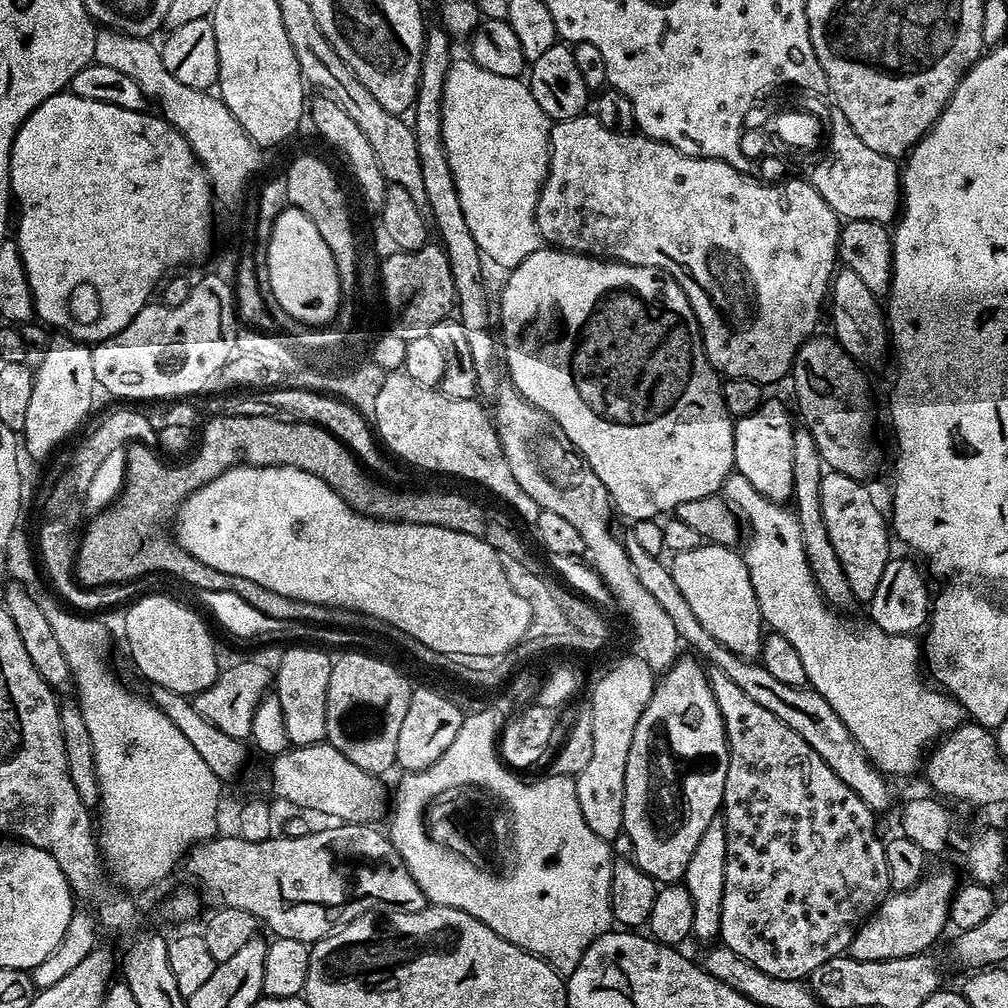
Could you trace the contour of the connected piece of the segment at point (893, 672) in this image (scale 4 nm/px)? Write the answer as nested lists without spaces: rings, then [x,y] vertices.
[[[733,474],[725,480],[722,497],[724,502],[735,512],[739,523],[744,526],[748,524],[748,541],[745,542],[744,548],[742,547],[742,555],[746,566],[750,570],[754,594],[758,598],[760,619],[764,621],[765,625],[771,631],[777,632],[782,638],[786,638],[786,642],[790,642],[790,646],[794,646],[794,650],[798,650],[798,658],[802,658],[802,667],[806,669],[808,684],[815,692],[822,694],[822,698],[826,698],[826,702],[830,702],[830,706],[834,706],[834,714],[838,714],[838,718],[842,718],[842,722],[846,722],[850,734],[854,734],[858,746],[864,751],[865,756],[872,761],[872,767],[879,768],[881,772],[892,778],[895,778],[895,776],[908,776],[915,768],[917,771],[921,767],[922,761],[925,759],[929,749],[945,734],[953,732],[956,728],[960,727],[966,716],[963,706],[954,697],[949,696],[947,692],[941,690],[939,687],[933,686],[926,679],[925,673],[922,671],[921,641],[915,635],[891,636],[883,632],[877,624],[871,622],[855,624],[854,621],[847,620],[844,617],[847,615],[841,614],[837,609],[826,603],[824,595],[820,593],[818,586],[814,582],[814,578],[810,574],[810,566],[806,562],[806,550],[802,546],[802,530],[798,526],[798,518],[791,507],[783,504],[775,504],[770,498],[758,494],[758,490],[754,490],[754,486],[750,486],[750,482],[746,482],[746,478],[742,478],[738,474]]]

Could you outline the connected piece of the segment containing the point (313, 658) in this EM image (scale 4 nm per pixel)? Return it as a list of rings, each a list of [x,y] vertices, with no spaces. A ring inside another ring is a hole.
[[[288,648],[280,665],[274,668],[274,694],[282,706],[282,718],[286,721],[289,745],[301,748],[319,744],[326,737],[326,694],[330,686],[330,670],[333,657],[327,656],[320,648]]]

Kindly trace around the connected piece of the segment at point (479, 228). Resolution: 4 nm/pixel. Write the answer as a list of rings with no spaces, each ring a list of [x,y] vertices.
[[[453,59],[446,74],[442,142],[474,242],[489,261],[511,270],[542,247],[536,229],[536,203],[548,173],[553,121],[534,102],[523,79],[490,74],[472,59],[463,59]]]

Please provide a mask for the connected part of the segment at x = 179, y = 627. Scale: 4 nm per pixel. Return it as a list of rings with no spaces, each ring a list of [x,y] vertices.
[[[142,596],[127,605],[128,613],[124,616],[124,640],[128,643],[128,652],[132,655],[137,670],[148,682],[189,698],[209,688],[222,668],[221,665],[216,665],[216,644],[212,641],[207,626],[200,621],[199,614],[191,612],[186,605],[179,604],[168,596]]]

